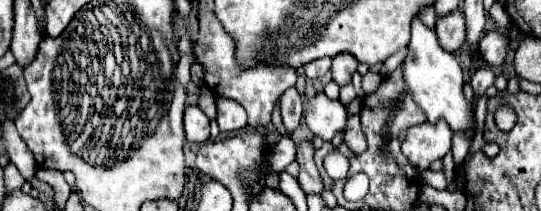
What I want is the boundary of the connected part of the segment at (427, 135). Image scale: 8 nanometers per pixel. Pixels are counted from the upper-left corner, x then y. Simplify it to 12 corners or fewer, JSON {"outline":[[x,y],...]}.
{"outline":[[447,121],[407,129],[403,155],[417,171],[443,159],[453,131]]}

